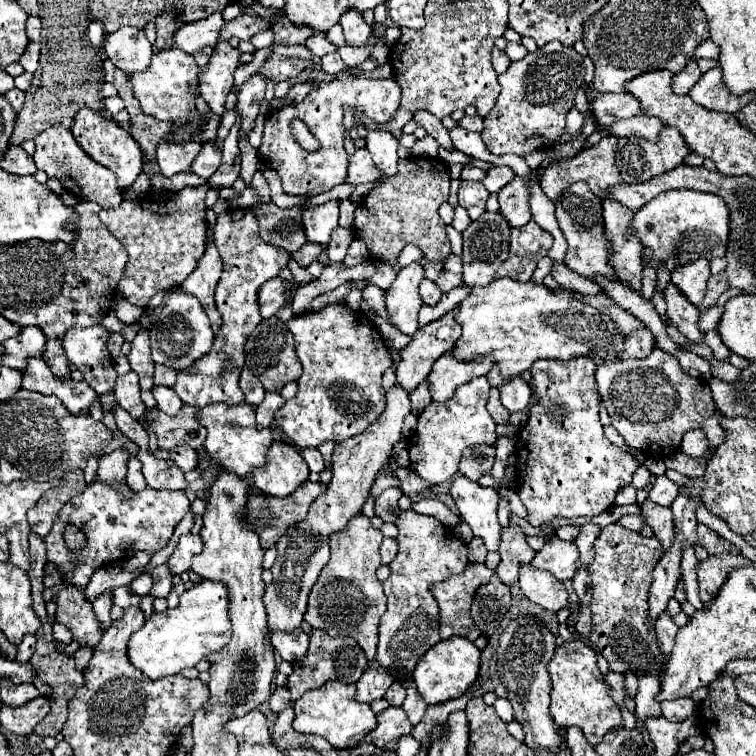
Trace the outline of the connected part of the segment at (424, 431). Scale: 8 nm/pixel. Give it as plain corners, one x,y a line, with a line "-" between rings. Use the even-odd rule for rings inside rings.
478,376
468,384
456,388
452,400
444,404
430,402
424,412
418,416
416,434
408,446
412,470
430,484
440,484
450,480
458,472
458,462
462,456
462,448
470,448
474,444
494,444
496,442
496,424
492,416
486,412
490,384
486,376

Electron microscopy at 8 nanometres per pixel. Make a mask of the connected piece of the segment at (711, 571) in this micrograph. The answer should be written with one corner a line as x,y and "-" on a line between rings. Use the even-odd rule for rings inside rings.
720,554
720,556
708,556
702,560
696,568
698,576
698,588
700,588
700,600
704,604
712,602
712,598
718,594
720,586
724,584
728,572
732,568
750,566
752,562
740,554

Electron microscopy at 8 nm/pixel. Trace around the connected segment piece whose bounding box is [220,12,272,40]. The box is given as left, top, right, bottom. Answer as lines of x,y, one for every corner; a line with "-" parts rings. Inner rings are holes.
240,14
238,18
234,18
234,20
230,20
230,24
224,24
222,26
222,32
220,32
220,40
230,40
232,36
238,36
240,40
250,40
256,32
260,32
260,30
266,30
266,28
270,28
272,24
268,22
268,20
254,20
254,18
250,18
248,14

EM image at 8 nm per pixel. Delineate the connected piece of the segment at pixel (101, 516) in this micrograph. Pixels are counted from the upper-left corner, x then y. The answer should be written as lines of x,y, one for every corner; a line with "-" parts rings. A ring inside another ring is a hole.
98,478
86,486
86,490
72,500
66,502
66,506
60,510
54,528
44,538
48,560
58,564
64,570
64,582
76,584
78,588
86,588
90,582
90,576
96,568
114,562
124,560
132,552
146,550
146,552
158,552
168,544
168,540
174,534
176,524
190,512
190,502
184,494
184,490
172,492
172,490
152,490
146,488
144,492
136,492
132,500
124,498
116,490
104,486
-
66,524
78,526
88,542
86,548
80,552
70,552
64,544
64,528

